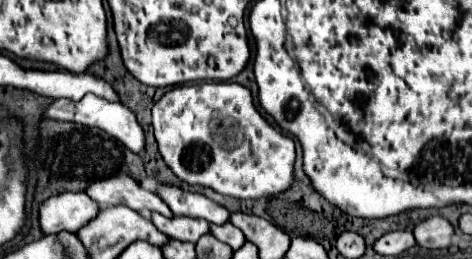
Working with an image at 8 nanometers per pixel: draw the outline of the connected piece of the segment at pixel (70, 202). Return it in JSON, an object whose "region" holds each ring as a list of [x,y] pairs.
{"region":[[[64,192],[46,200],[40,206],[40,226],[46,234],[56,234],[62,230],[78,232],[100,212],[96,200],[84,192]]]}

